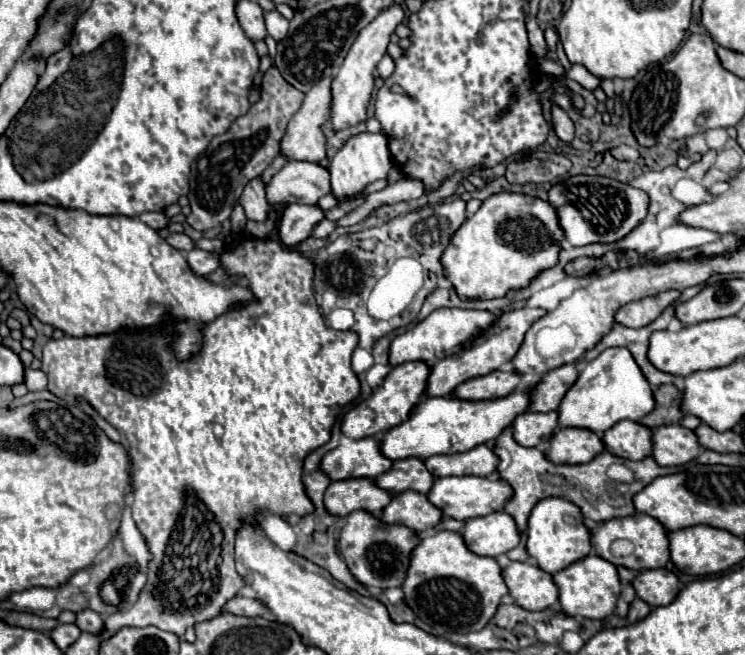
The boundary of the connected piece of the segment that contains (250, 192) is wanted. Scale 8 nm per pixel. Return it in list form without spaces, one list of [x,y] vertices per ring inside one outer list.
[[[259,178],[251,180],[251,182],[245,186],[243,196],[241,196],[239,202],[241,202],[243,208],[245,208],[245,216],[247,216],[249,220],[253,220],[253,222],[267,222],[269,214],[271,214],[273,210],[279,210],[279,206],[269,204],[269,200],[267,200],[267,196],[265,196],[265,186],[263,186],[263,182],[261,182]]]

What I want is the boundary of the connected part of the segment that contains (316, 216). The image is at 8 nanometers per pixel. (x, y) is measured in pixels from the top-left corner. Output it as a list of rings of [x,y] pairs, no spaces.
[[[287,204],[281,212],[279,212],[279,220],[277,220],[277,240],[287,246],[293,248],[301,242],[305,242],[307,238],[313,236],[315,226],[323,220],[323,212],[315,206],[307,206],[307,204]]]

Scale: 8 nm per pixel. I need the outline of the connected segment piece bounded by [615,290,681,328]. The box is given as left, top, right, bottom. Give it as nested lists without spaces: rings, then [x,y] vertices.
[[[667,290],[657,296],[647,296],[637,302],[629,302],[615,314],[615,320],[625,326],[631,326],[631,328],[641,328],[641,326],[657,320],[657,316],[661,316],[661,312],[667,306],[677,302],[679,296],[681,296],[679,290]]]

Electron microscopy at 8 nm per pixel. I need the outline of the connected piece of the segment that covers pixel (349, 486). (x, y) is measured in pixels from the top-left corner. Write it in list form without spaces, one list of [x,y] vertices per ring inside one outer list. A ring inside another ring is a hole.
[[[349,478],[331,482],[325,492],[325,506],[335,516],[347,516],[353,510],[381,514],[381,508],[393,500],[393,492],[381,492],[371,478]]]

